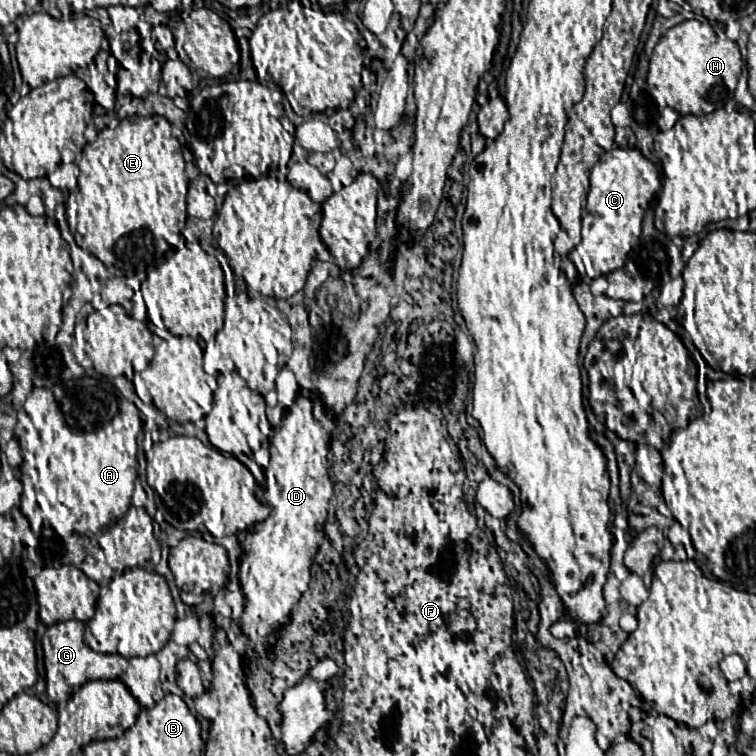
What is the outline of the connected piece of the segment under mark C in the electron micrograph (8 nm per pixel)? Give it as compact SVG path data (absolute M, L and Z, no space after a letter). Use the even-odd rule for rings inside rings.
M613 148L605 152L593 166L591 190L587 194L587 206L583 212L581 244L585 244L597 276L607 276L609 272L623 268L627 254L641 234L641 222L649 200L657 194L659 188L661 180L655 166L637 148Z

